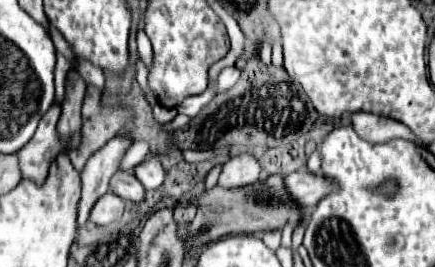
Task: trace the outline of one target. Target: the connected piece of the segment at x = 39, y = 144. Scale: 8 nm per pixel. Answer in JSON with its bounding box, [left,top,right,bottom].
[17,103,61,185]

